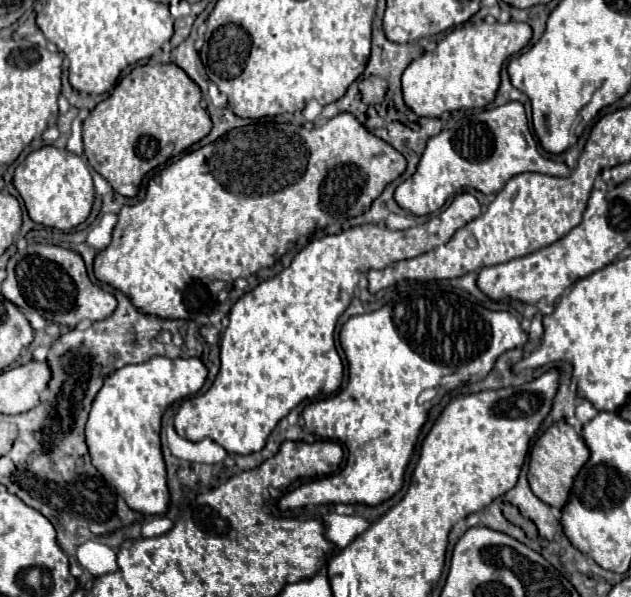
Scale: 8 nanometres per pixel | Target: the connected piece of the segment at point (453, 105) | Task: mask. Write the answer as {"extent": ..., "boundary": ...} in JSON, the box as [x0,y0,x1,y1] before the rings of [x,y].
{"extent":[402,22,532,118],"boundary":[[[482,22],[482,24],[462,24],[456,26],[446,34],[446,38],[438,44],[438,48],[430,54],[420,56],[414,60],[406,72],[402,74],[402,92],[404,92],[404,102],[410,110],[414,110],[418,116],[432,116],[438,118],[442,112],[452,112],[460,108],[484,108],[488,106],[500,86],[500,68],[504,60],[518,50],[522,50],[532,38],[532,28],[524,22]]]}

